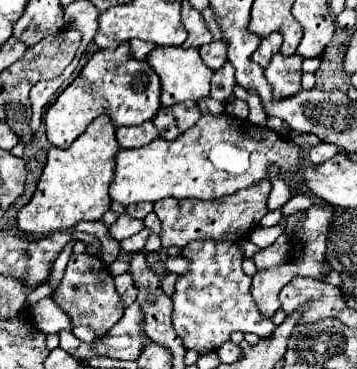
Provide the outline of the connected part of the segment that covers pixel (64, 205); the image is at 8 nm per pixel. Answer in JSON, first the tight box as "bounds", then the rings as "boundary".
{"bounds":[17,116,119,236],"boundary":[[[99,116],[71,144],[71,148],[51,148],[37,190],[27,206],[17,214],[17,226],[25,234],[47,236],[55,230],[71,230],[81,220],[101,220],[111,206],[109,184],[115,176],[115,154],[119,150],[115,126],[109,116]]]}

